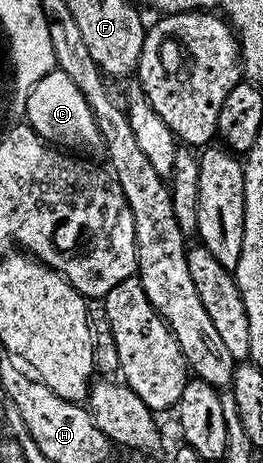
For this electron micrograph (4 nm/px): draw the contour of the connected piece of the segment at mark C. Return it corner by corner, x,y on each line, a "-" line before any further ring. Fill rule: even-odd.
56,68
47,72
47,76
40,78
24,98
24,121
46,142
58,148
68,148
73,152
93,150
96,146
98,149
102,145
103,139
95,122
95,116
87,100
83,100
83,92
79,92
79,88
71,84
67,72

